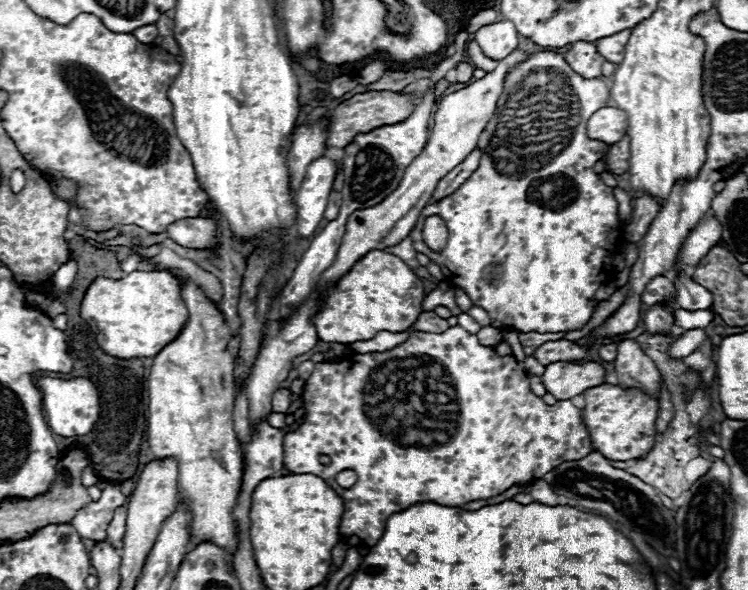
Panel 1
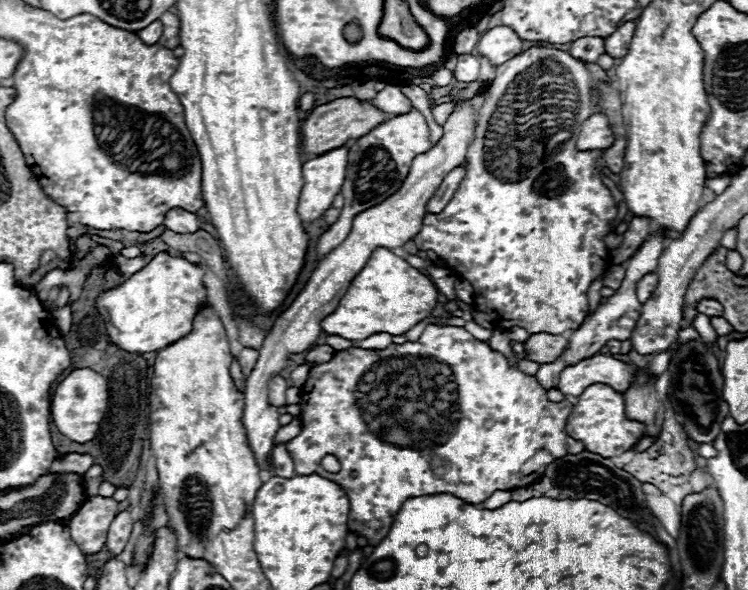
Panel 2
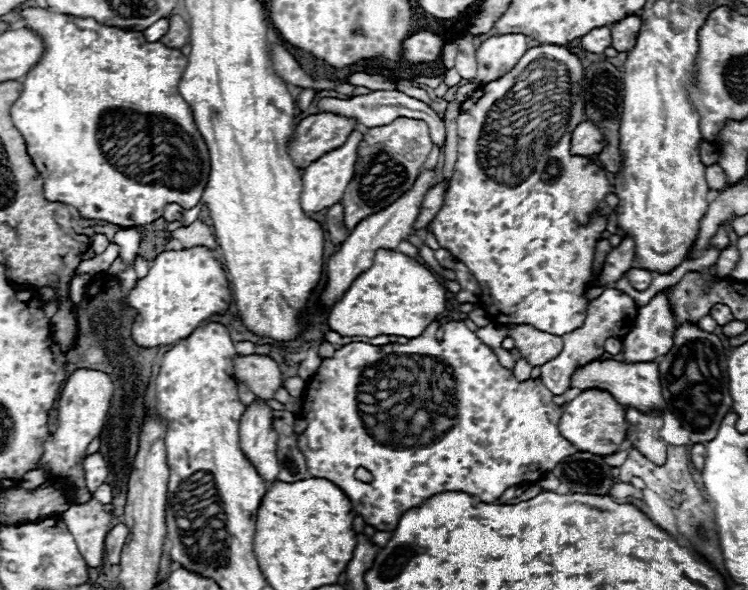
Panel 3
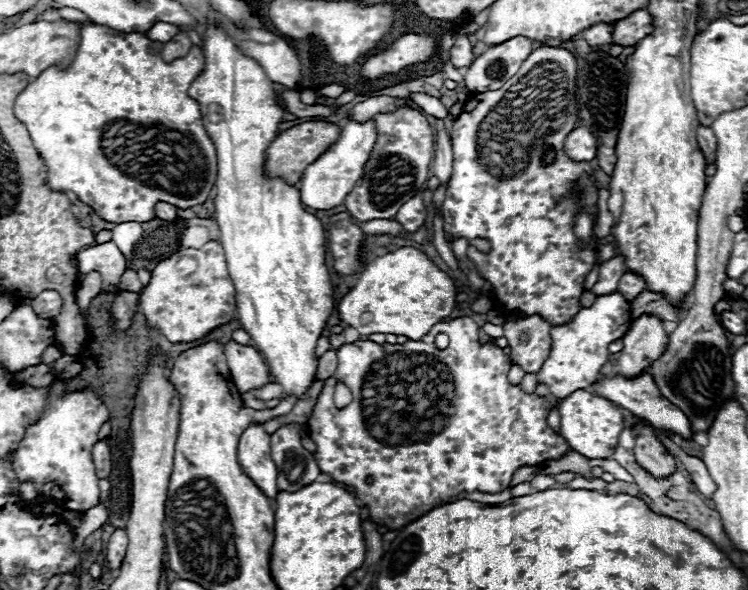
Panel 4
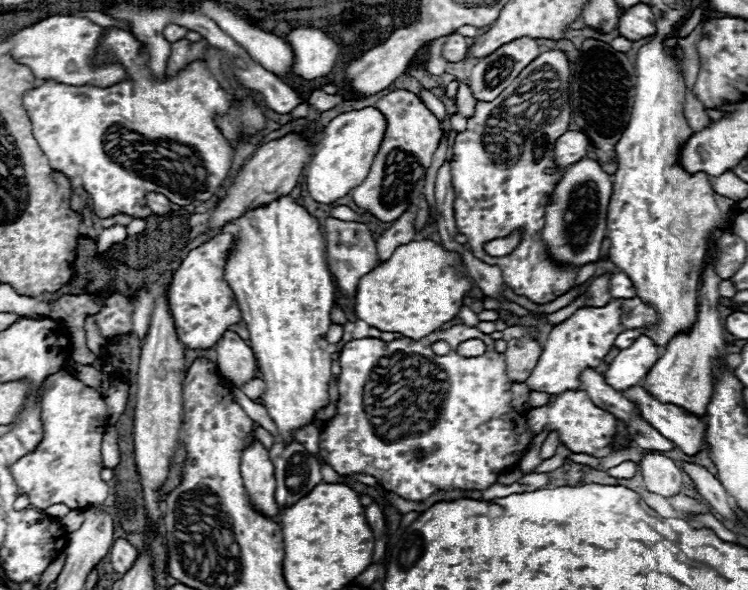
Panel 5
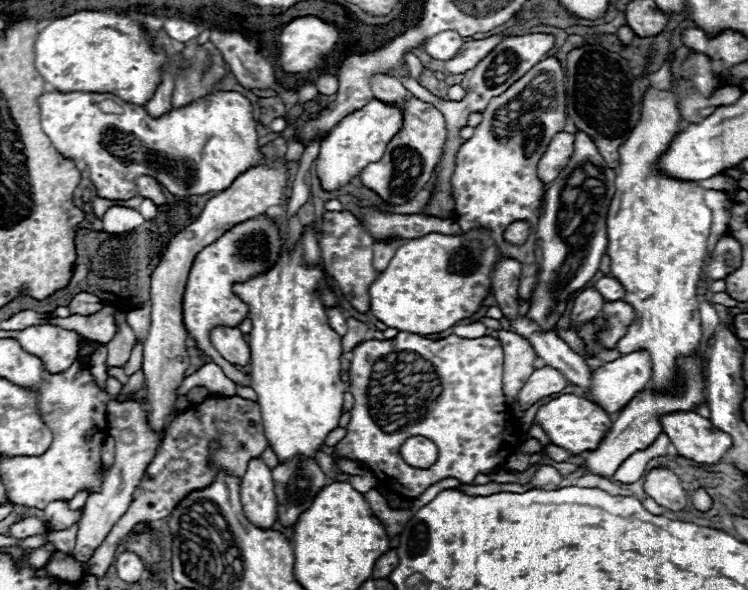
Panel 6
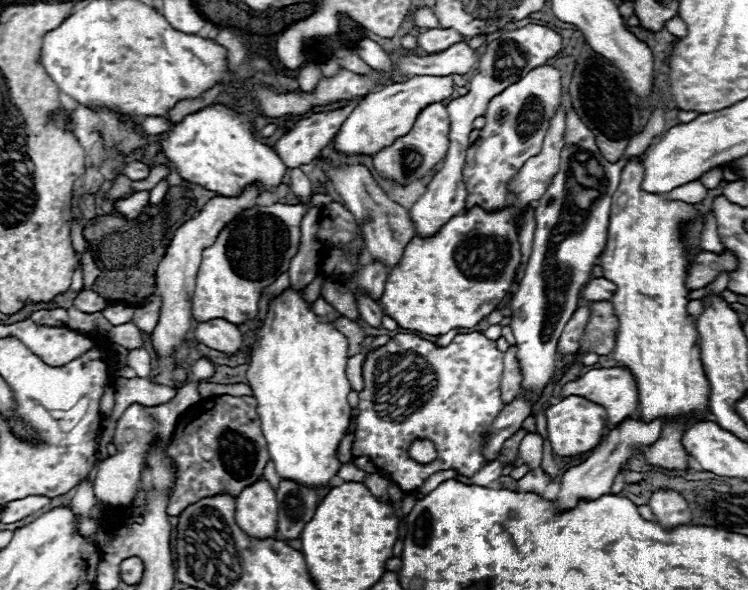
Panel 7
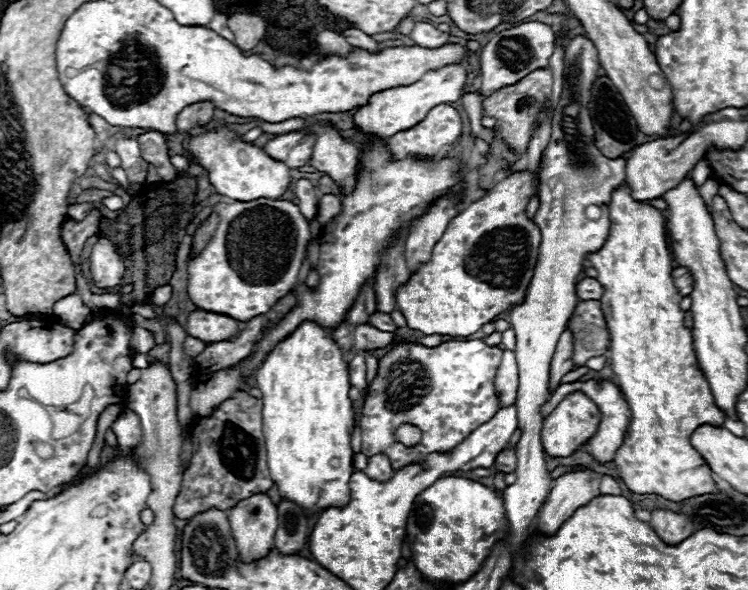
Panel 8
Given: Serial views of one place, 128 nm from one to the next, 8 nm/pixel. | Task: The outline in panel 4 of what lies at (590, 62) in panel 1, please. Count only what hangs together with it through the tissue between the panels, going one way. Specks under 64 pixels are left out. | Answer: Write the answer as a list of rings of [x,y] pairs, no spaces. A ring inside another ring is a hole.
[[[598,22],[598,24],[582,30],[580,36],[584,40],[588,40],[588,44],[592,44],[592,46],[600,46],[600,44],[612,44],[612,32],[614,32],[614,24]]]

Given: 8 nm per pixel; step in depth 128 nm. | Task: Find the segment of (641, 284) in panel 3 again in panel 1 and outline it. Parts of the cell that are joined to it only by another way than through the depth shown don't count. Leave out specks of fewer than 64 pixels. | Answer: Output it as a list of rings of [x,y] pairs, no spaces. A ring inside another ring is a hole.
[[[656,276],[646,284],[646,288],[642,292],[642,302],[652,306],[652,304],[664,302],[666,298],[674,298],[674,296],[676,296],[676,292],[674,292],[672,280],[666,276]]]

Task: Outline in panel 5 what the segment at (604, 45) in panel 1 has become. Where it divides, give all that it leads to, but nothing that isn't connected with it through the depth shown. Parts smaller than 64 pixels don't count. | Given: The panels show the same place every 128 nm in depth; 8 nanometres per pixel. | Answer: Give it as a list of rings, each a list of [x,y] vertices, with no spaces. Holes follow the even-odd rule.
[[[636,4],[620,16],[620,34],[632,42],[652,36],[656,32],[654,14],[648,4]]]

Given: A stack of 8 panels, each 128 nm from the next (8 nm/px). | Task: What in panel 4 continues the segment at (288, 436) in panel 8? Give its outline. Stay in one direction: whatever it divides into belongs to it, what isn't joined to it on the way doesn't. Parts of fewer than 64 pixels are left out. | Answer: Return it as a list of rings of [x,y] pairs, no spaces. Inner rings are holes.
[[[208,22],[208,30],[204,34],[204,58],[206,58],[206,66],[204,66],[204,74],[198,76],[188,94],[198,100],[200,104],[200,110],[202,110],[202,120],[204,120],[204,128],[208,132],[208,136],[212,138],[214,146],[216,146],[216,154],[218,154],[218,180],[216,180],[216,196],[214,196],[214,206],[216,206],[216,212],[214,212],[214,218],[218,222],[218,228],[220,228],[220,244],[222,244],[222,250],[224,250],[224,258],[226,258],[226,268],[228,268],[228,274],[234,282],[234,288],[236,288],[236,308],[238,308],[238,322],[242,324],[242,328],[252,336],[258,352],[264,356],[266,360],[266,366],[270,370],[270,376],[274,378],[276,384],[282,386],[284,390],[284,396],[290,396],[294,394],[296,398],[300,398],[302,394],[306,394],[306,390],[314,384],[316,380],[316,370],[318,370],[318,356],[316,356],[316,342],[318,338],[322,336],[322,332],[326,330],[326,322],[328,322],[328,316],[332,314],[334,310],[334,290],[332,290],[332,282],[330,282],[330,272],[326,268],[326,230],[322,226],[322,222],[304,210],[304,204],[300,200],[300,192],[296,186],[288,186],[284,184],[280,178],[276,180],[266,180],[262,176],[262,162],[264,162],[264,152],[268,148],[268,144],[276,138],[276,130],[278,130],[278,124],[284,116],[284,110],[280,106],[280,102],[276,100],[276,94],[274,94],[274,84],[268,80],[268,76],[264,74],[264,70],[260,68],[260,64],[256,64],[256,60],[244,56],[230,40],[228,36],[224,34],[224,30],[216,28],[212,22]]]

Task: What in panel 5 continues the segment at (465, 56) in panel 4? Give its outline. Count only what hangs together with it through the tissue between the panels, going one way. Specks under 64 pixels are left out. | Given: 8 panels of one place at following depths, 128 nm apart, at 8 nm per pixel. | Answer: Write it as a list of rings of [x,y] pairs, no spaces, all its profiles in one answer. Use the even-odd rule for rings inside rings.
[[[450,34],[444,48],[442,48],[442,56],[448,60],[448,62],[460,62],[464,60],[464,52],[468,50],[468,44],[466,44],[466,38],[460,36],[460,34]]]

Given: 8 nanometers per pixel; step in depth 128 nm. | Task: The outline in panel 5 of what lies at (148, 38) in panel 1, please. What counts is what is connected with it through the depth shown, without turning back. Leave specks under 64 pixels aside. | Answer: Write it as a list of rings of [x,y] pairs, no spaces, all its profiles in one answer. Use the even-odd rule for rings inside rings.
[[[168,24],[168,26],[164,28],[164,38],[166,38],[168,42],[178,42],[178,40],[182,40],[186,34],[188,34],[188,28],[178,26],[178,24]]]

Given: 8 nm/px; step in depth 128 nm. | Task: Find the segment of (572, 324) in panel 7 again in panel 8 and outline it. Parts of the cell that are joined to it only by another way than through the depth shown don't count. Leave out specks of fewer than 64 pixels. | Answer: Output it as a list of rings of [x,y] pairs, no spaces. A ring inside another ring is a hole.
[[[564,330],[560,340],[558,340],[558,344],[556,344],[552,360],[550,360],[550,386],[548,386],[550,396],[560,386],[562,376],[568,374],[574,368],[574,362],[572,362],[572,342],[574,342],[572,334],[568,330]]]

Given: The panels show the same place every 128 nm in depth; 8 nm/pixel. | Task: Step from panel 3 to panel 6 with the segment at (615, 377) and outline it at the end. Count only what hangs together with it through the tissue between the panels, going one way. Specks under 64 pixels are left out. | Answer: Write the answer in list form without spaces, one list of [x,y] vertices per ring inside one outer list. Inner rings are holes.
[[[672,412],[660,418],[664,432],[680,456],[712,466],[732,448],[732,438],[696,412]]]

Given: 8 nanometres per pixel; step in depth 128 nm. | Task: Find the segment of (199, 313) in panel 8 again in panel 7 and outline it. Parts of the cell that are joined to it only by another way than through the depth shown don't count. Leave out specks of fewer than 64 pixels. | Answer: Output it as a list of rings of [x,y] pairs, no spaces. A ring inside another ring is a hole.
[[[224,318],[200,322],[194,330],[194,336],[198,342],[206,344],[208,348],[228,352],[228,354],[238,352],[242,346],[242,332],[238,330],[236,324],[232,324]]]

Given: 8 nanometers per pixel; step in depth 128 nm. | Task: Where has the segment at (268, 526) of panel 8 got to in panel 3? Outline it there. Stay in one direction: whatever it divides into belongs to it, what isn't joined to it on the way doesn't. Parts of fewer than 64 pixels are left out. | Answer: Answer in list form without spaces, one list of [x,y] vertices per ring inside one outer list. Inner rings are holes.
[[[266,402],[246,408],[244,420],[240,420],[240,450],[268,484],[278,478],[276,440],[278,436],[272,426],[272,408],[266,406]]]

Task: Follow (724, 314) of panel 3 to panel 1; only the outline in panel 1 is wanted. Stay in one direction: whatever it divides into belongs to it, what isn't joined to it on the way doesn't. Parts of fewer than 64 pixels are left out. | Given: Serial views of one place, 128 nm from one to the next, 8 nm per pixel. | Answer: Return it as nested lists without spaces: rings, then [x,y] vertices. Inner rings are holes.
[[[676,274],[674,278],[676,290],[678,290],[678,298],[676,298],[676,308],[684,308],[684,310],[708,310],[712,308],[712,294],[702,288],[700,284],[692,282],[690,276]]]

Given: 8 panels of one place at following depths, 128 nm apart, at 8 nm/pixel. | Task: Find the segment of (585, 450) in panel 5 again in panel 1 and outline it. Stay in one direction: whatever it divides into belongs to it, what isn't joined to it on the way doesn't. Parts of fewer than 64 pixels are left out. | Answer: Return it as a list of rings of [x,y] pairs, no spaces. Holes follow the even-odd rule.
[[[600,384],[586,390],[586,406],[582,408],[582,420],[588,428],[594,450],[608,460],[636,460],[650,452],[656,442],[654,422],[658,416],[658,402],[636,390],[614,388],[612,384]]]

